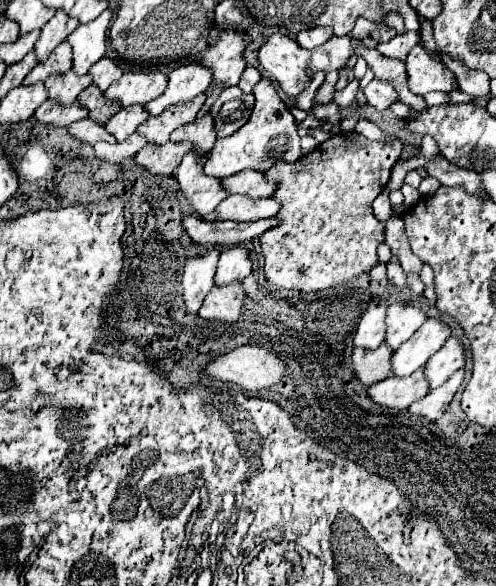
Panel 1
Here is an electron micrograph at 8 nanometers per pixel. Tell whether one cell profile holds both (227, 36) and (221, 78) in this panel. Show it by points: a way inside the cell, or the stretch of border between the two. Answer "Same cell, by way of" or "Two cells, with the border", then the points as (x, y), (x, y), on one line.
Same cell, by way of (224, 57)

